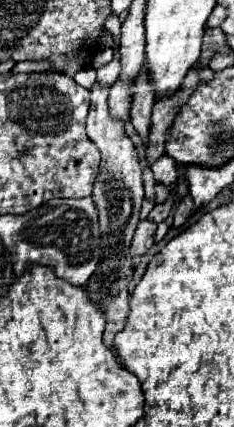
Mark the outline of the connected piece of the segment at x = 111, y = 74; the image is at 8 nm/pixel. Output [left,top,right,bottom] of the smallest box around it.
[96,49,120,85]

